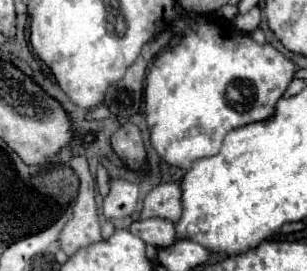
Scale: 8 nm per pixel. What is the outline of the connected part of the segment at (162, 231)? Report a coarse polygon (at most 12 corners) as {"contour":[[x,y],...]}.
{"contour":[[139,219],[129,231],[147,245],[167,247],[175,225],[163,219]]}

